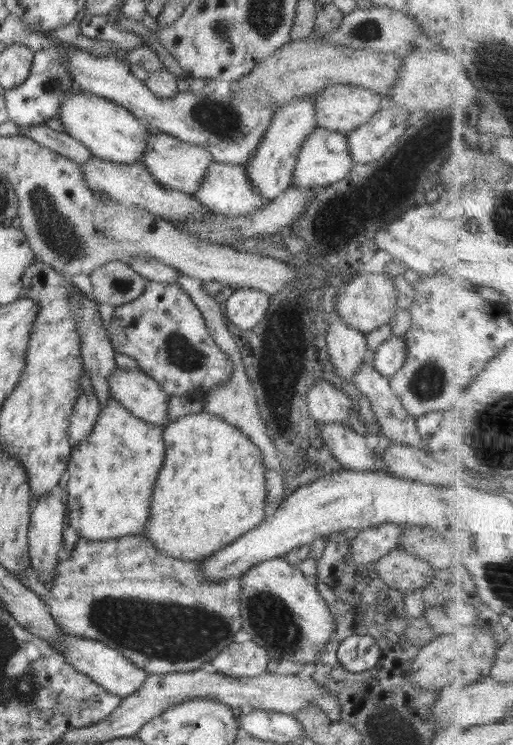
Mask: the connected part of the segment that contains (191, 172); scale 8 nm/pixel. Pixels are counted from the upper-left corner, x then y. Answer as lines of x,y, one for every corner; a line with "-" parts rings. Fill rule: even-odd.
154,130
147,138
147,145
143,155
139,158
142,163
155,177
156,181
164,187
182,191
196,192
202,186
202,180
206,174
206,168
213,161
213,156
207,148
199,144
190,144
181,141
172,135

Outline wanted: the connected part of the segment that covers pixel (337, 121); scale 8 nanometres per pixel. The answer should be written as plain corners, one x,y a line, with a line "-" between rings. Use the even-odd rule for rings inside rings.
333,83
313,99
317,126
346,134
380,110
381,96
358,85

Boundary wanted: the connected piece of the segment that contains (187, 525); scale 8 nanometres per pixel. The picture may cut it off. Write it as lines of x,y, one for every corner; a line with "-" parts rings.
211,413
188,414
163,428
166,460
157,472
151,496
150,518
142,533
160,554
198,561
233,543
264,520
266,479
262,453
242,431

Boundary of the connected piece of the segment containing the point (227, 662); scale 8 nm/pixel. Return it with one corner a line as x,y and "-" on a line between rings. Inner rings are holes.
251,640
233,642
211,661
220,674
234,677
254,677
264,674
271,658
265,648

